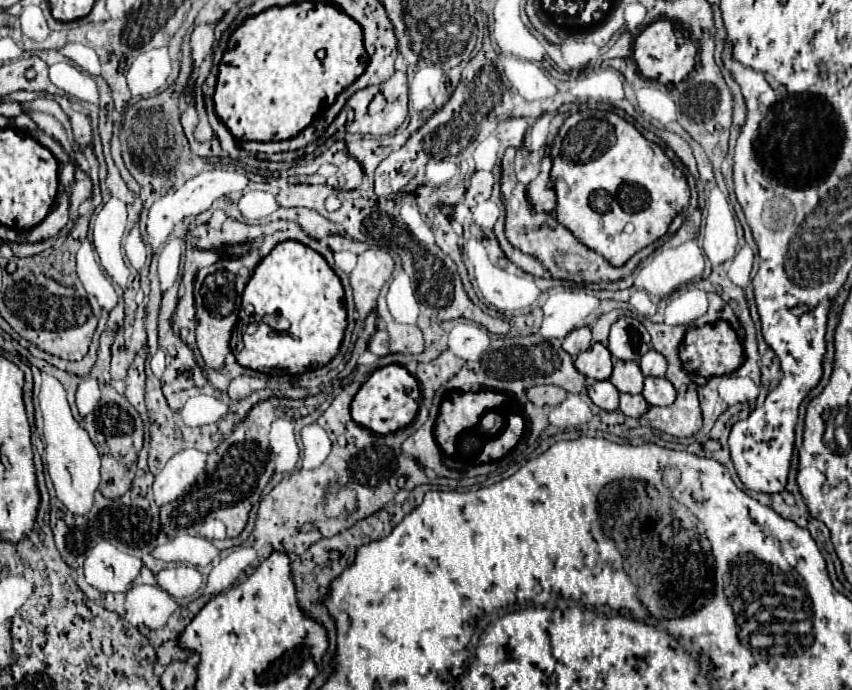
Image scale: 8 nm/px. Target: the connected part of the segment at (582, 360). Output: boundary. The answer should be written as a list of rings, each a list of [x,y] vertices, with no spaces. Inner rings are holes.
[[[593,344],[589,346],[585,352],[581,352],[575,360],[575,368],[587,376],[587,378],[593,378],[593,380],[607,380],[611,370],[613,370],[613,364],[611,364],[611,354],[609,350],[603,346],[603,344]]]

